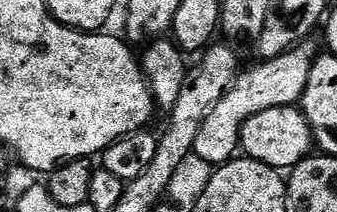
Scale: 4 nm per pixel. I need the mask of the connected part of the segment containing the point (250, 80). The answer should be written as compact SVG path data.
M307 41L275 59L264 59L255 62L255 67L239 70L234 84L216 101L216 105L204 117L200 125L200 133L196 133L196 141L192 152L196 160L221 165L235 158L240 147L242 127L248 117L256 117L256 113L264 113L264 109L273 107L292 107L302 102L302 94L308 85L308 73L312 73L312 65L316 58L313 42Z

